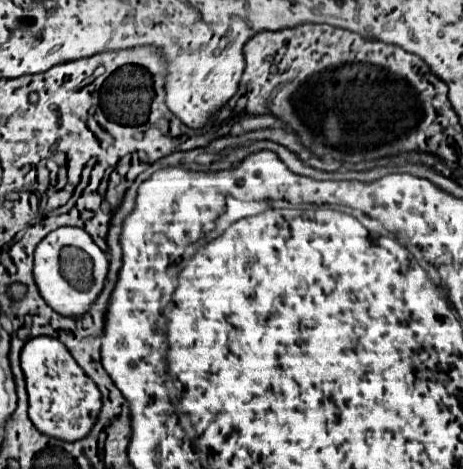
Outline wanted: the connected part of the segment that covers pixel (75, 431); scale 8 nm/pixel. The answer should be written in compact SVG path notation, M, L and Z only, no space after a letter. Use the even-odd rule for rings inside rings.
M32 337L20 355L28 391L28 417L34 427L56 439L76 441L88 435L100 413L100 391L92 379L80 369L70 351L52 337Z

